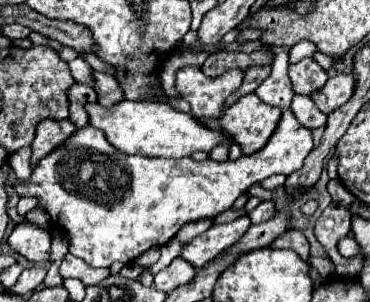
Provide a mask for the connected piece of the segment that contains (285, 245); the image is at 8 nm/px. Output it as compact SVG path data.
M291 229L289 233L279 235L279 239L271 243L271 247L273 247L273 249L291 249L291 251L295 251L303 261L309 259L309 243L307 243L307 239L303 237L303 233L299 233L297 229Z

